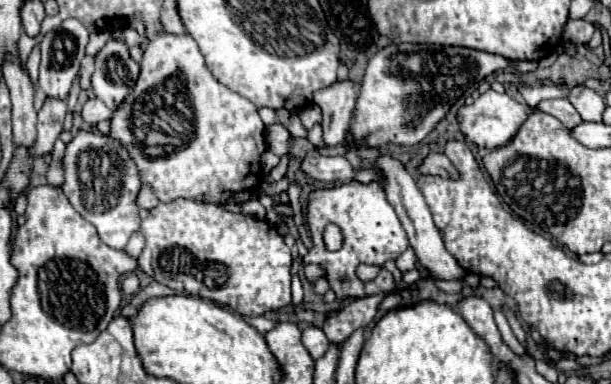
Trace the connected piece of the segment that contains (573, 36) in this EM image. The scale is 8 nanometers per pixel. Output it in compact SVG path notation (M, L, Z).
M569 19L565 29L563 29L563 37L567 37L569 41L581 45L581 43L589 43L593 31L595 31L595 27L591 23L587 23L583 19L577 19L577 21Z

